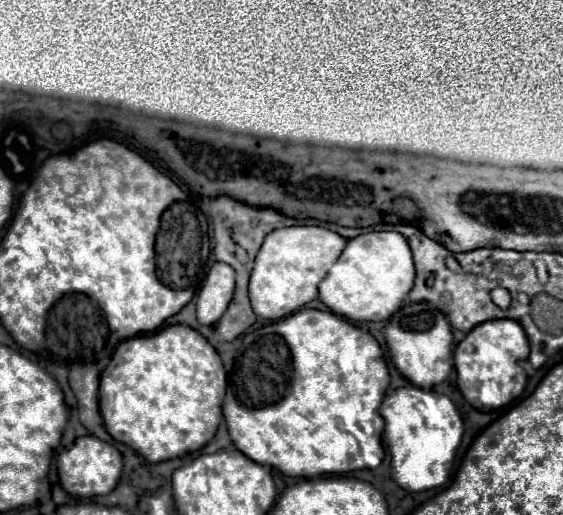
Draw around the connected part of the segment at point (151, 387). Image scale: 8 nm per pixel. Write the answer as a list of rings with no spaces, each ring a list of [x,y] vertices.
[[[184,324],[168,326],[156,334],[124,340],[100,380],[100,414],[108,434],[136,450],[148,462],[164,462],[198,452],[206,446],[222,420],[222,398],[226,394],[226,370],[212,344],[194,328]]]

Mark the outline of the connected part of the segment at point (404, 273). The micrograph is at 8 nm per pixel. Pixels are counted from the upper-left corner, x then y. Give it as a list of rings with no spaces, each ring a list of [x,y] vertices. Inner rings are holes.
[[[368,232],[348,240],[342,256],[318,286],[318,298],[338,316],[354,322],[388,320],[412,290],[416,278],[410,246],[398,232]]]

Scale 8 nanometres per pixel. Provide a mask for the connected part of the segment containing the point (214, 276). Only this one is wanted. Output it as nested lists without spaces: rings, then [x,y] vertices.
[[[216,262],[210,268],[196,304],[200,324],[212,326],[222,318],[234,294],[234,278],[236,278],[234,268],[224,262]]]

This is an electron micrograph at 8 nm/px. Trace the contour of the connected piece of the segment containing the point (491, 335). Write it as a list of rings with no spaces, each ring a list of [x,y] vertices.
[[[498,318],[478,324],[454,350],[454,366],[458,372],[458,388],[462,396],[480,412],[492,412],[516,402],[526,388],[526,364],[530,340],[512,318]]]

